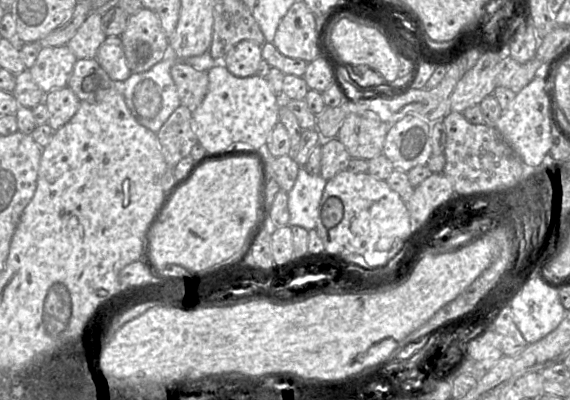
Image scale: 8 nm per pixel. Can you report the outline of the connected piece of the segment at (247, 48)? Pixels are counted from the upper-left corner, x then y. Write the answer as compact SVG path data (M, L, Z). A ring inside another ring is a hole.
M242 40L218 63L222 63L236 77L247 77L256 74L261 59L261 45L251 40Z

